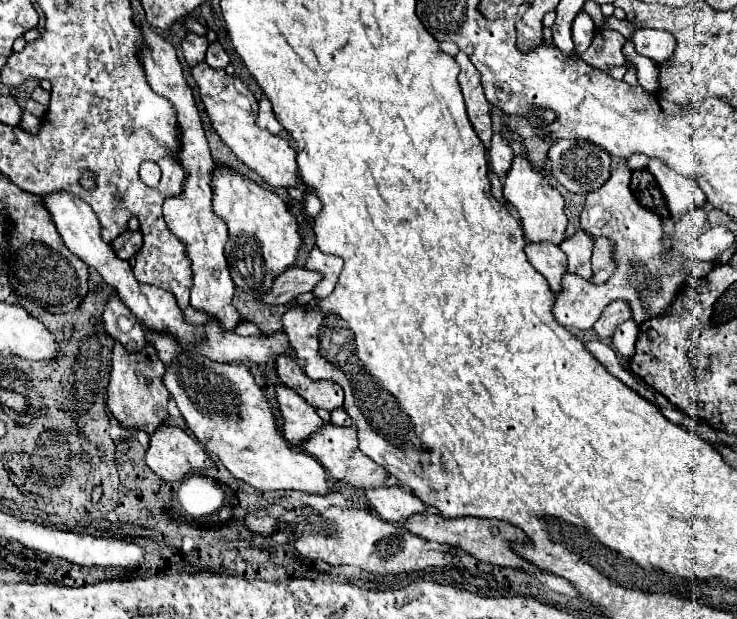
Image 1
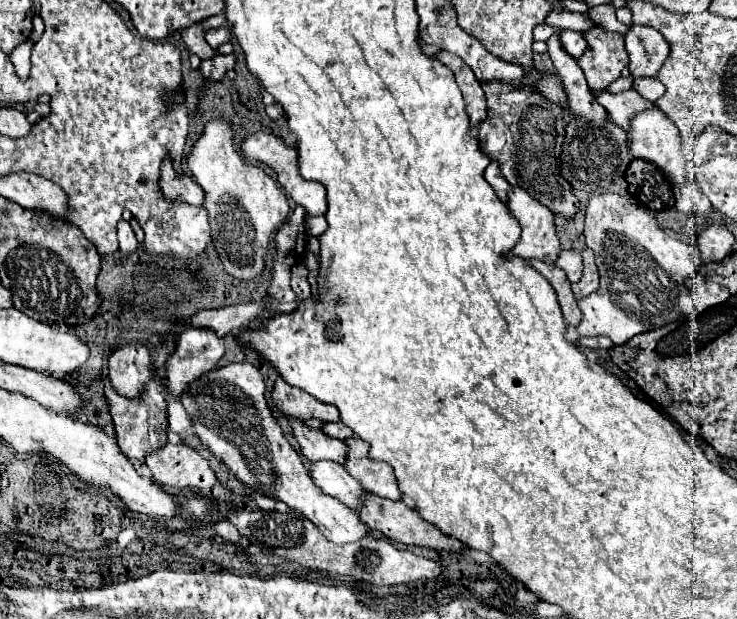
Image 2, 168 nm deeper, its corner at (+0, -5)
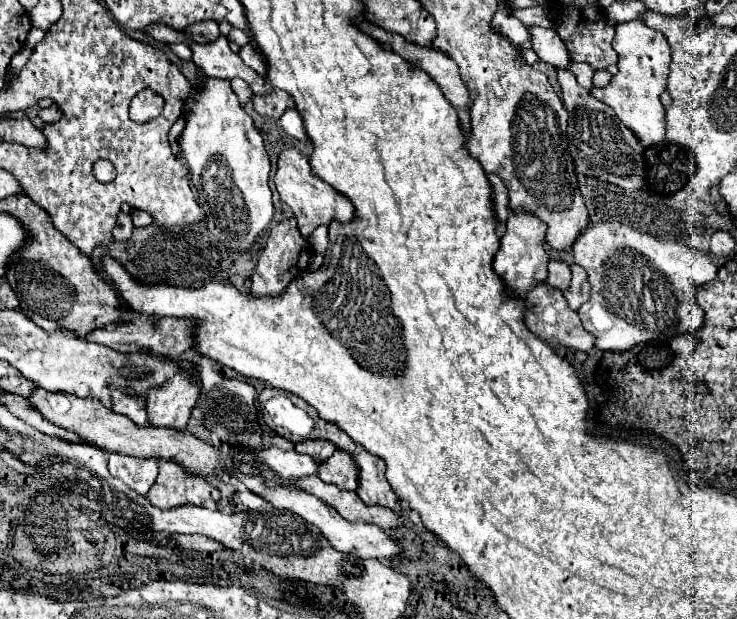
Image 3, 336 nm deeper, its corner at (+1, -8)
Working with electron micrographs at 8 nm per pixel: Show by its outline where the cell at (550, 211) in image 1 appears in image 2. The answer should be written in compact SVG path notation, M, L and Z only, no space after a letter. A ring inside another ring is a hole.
M512 189L510 199L508 199L508 207L510 207L510 213L514 215L514 219L518 221L522 233L520 233L518 243L504 255L504 259L510 259L510 257L520 257L524 261L540 259L540 261L552 265L558 259L558 253L562 249L560 249L560 241L558 241L558 235L554 229L554 215L550 213L550 209L546 209L544 205L534 201L524 189Z

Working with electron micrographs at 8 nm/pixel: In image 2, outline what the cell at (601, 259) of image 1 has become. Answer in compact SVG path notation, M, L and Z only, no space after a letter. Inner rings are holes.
M584 249L582 251L582 259L584 259L582 279L576 281L576 283L572 283L572 291L574 291L574 297L576 299L582 299L582 297L594 293L598 289L598 281L600 281L600 275L598 275L598 269L596 269L596 263L594 263L592 249Z

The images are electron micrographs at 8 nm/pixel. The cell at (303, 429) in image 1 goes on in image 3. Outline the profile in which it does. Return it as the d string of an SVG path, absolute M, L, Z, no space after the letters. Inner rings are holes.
M335 452L327 460L319 464L319 478L323 482L335 484L341 490L355 490L357 488L357 466L347 452Z

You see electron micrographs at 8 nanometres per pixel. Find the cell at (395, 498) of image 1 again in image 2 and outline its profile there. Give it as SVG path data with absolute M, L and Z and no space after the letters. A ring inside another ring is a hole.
M308 461L310 477L314 477L314 485L318 485L324 493L338 497L352 509L362 507L362 487L360 483L348 475L348 471L334 461Z

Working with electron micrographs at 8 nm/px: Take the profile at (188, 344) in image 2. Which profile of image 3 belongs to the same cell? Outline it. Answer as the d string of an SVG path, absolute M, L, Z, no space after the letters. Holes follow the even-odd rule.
M197 364L181 366L181 372L147 392L149 422L153 426L167 426L177 430L187 426L191 410L201 394L201 376Z

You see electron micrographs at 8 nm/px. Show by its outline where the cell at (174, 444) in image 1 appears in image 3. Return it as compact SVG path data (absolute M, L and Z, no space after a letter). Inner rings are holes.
M173 460L159 462L159 476L149 488L149 502L157 508L173 508L181 504L205 504L209 498L217 502L219 492L199 474L189 474Z

